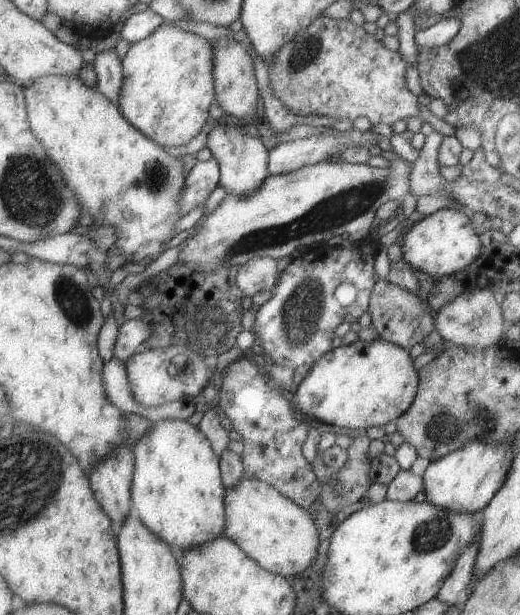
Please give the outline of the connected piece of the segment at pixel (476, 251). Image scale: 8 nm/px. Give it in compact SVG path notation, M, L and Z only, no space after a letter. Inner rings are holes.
M440 208L406 228L401 245L401 258L412 268L420 269L431 278L442 277L464 269L480 255L481 245L478 239L478 233L473 227L473 223L465 213L456 208Z

